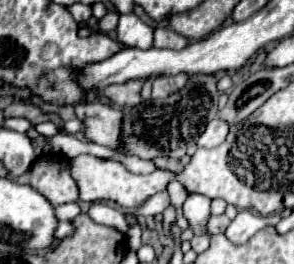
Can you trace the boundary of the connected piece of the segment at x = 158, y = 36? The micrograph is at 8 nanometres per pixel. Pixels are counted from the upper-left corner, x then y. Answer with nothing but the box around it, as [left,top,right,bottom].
[153,27,189,49]

